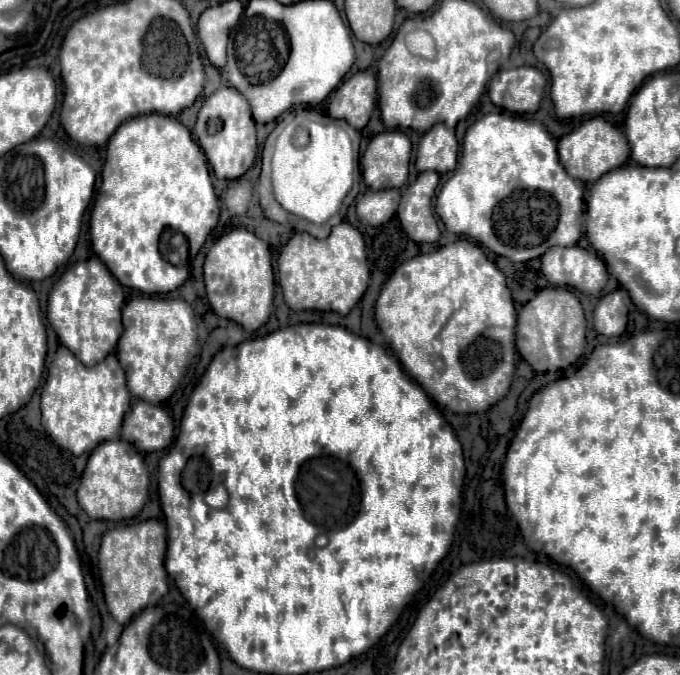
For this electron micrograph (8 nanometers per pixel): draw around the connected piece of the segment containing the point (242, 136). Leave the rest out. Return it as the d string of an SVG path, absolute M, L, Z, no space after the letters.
M223 86L203 102L195 124L195 134L217 178L237 180L253 166L257 156L255 122L251 118L247 100L243 100L243 96L235 92L235 88Z

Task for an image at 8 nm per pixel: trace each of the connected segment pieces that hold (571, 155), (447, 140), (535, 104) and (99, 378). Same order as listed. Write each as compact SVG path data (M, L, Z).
M601 116L585 120L577 130L569 132L567 136L563 136L559 140L559 160L561 160L561 164L567 168L569 176L573 176L581 182L599 180L609 170L623 166L627 162L629 154L631 154L631 150L629 150L629 144L627 144L627 138L623 136L623 132L615 124L607 122Z
M435 124L419 142L417 148L417 170L435 170L439 174L451 172L457 164L459 154L459 142L455 138L455 132L447 128L445 124Z
M521 66L495 74L489 82L488 95L495 106L513 114L531 114L539 110L543 90L543 72L531 66Z
M59 346L41 392L41 424L61 448L81 456L91 452L103 440L115 438L129 406L131 394L125 386L125 372L115 354L109 354L95 366L85 366L69 348Z

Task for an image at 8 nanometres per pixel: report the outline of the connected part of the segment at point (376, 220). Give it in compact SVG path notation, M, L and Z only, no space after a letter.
M367 190L359 200L357 200L357 216L361 222L369 226L381 226L393 218L399 206L399 190Z

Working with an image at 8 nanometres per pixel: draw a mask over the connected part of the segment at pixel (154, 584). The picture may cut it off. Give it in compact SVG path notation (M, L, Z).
M145 520L131 524L131 528L109 530L101 540L99 568L105 590L105 602L111 616L119 624L127 624L143 608L157 604L167 594L167 572L165 572L165 540L167 528L159 520Z

